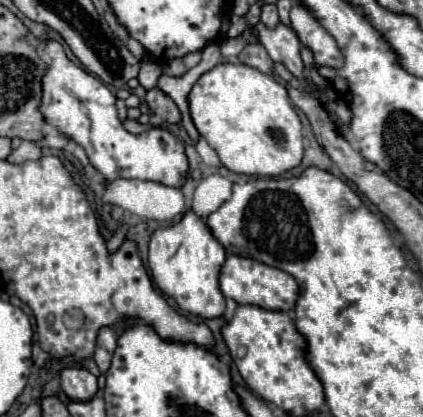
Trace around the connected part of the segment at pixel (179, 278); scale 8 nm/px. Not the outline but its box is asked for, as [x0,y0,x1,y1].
[148,210,226,318]

